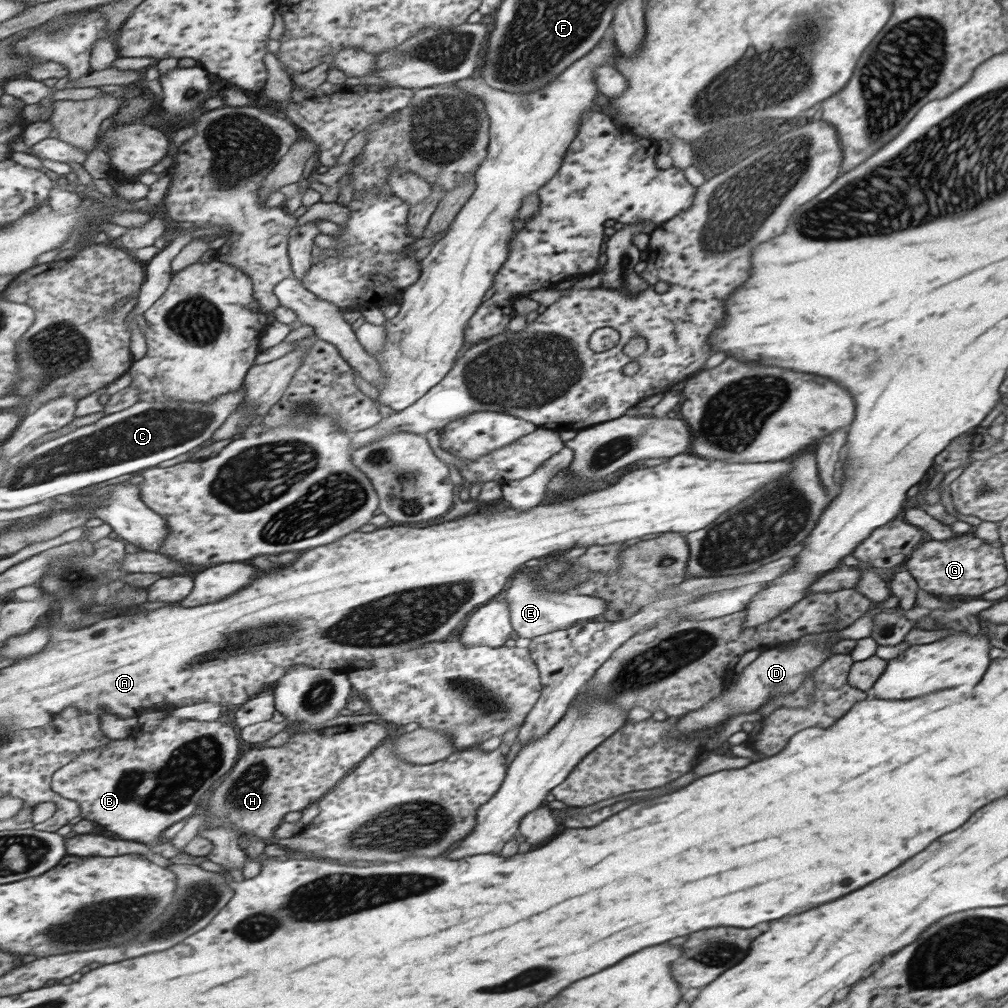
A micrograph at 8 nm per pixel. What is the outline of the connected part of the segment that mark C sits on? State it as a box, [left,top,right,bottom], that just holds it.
[1,386,247,490]

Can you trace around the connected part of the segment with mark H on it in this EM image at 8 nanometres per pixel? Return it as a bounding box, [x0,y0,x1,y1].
[208,723,387,838]

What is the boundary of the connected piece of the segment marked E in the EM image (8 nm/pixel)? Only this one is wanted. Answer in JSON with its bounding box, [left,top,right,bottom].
[503,571,605,638]

